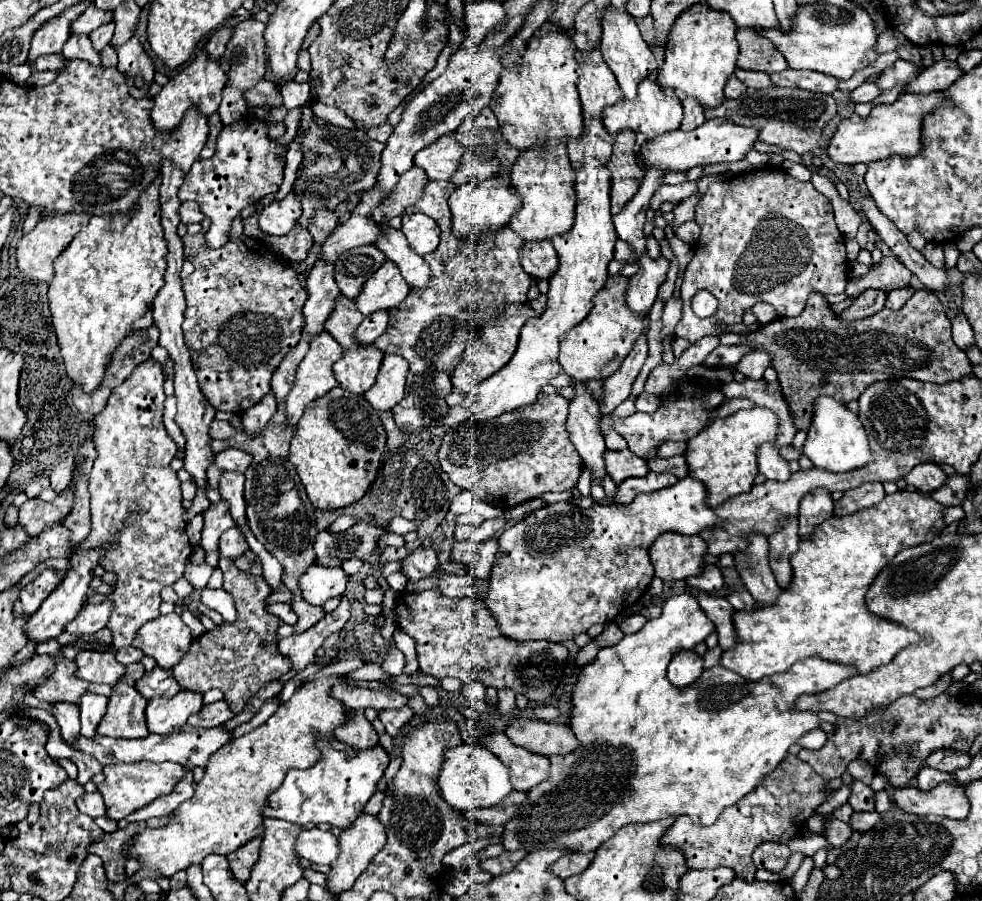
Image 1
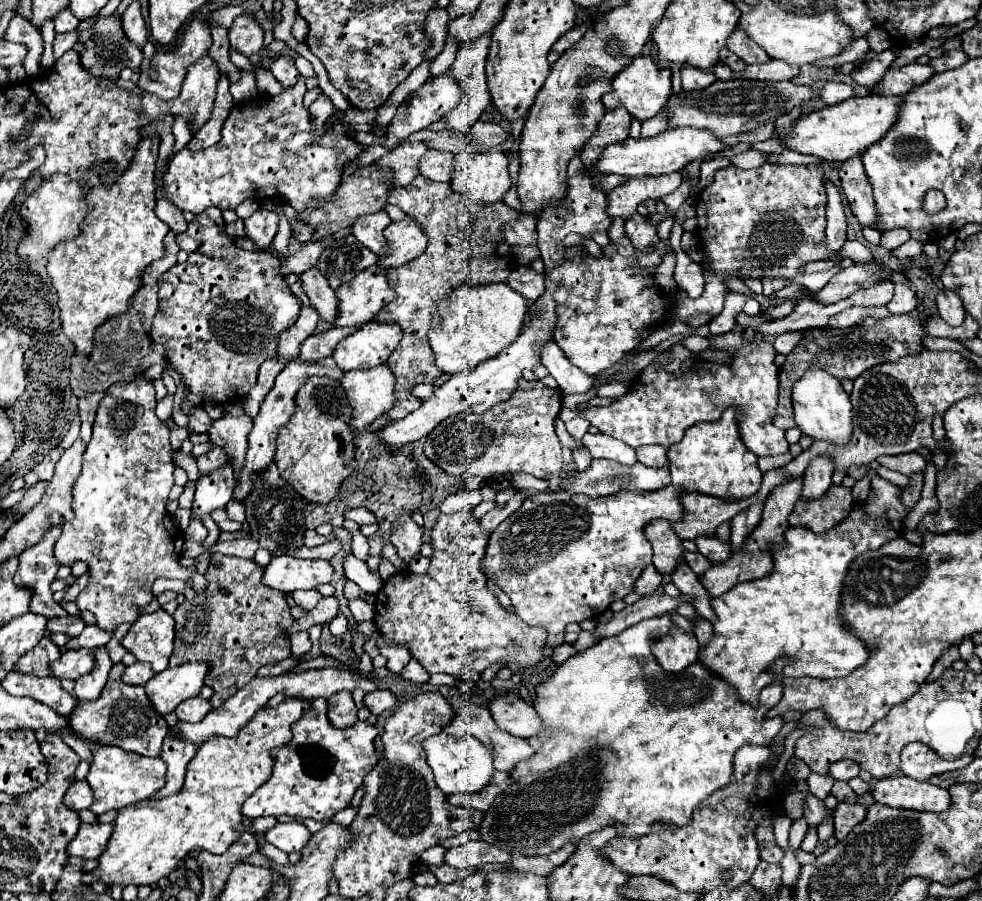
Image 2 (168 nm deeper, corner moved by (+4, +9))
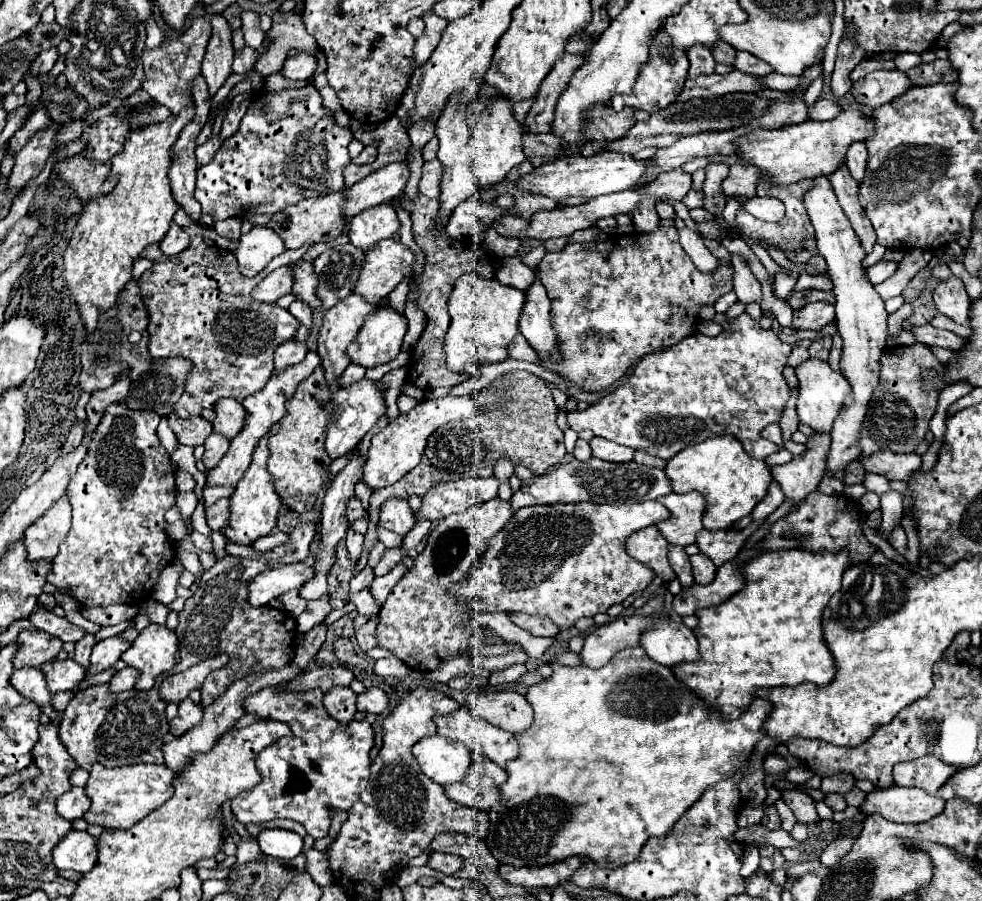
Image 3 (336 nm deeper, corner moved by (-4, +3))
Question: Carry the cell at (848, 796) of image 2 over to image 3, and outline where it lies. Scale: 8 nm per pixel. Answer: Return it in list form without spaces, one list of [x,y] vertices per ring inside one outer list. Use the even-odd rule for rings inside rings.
[[[839,793],[827,795],[827,797],[825,797],[825,805],[827,805],[829,809],[833,809],[833,811],[843,811],[843,809],[847,807],[845,797],[843,797],[843,795],[839,795]]]

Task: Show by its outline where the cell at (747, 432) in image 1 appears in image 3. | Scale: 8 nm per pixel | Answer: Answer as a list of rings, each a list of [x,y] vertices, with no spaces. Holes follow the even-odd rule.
[[[733,435],[709,437],[703,443],[685,447],[681,453],[667,461],[665,473],[675,493],[697,491],[705,497],[707,507],[703,515],[703,527],[709,531],[729,529],[741,517],[751,515],[755,505],[765,497],[773,475],[765,461],[745,455],[741,443]]]

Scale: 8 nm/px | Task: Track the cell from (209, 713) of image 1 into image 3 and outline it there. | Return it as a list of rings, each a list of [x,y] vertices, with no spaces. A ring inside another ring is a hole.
[[[185,699],[179,703],[179,711],[177,717],[173,721],[169,721],[169,733],[173,733],[175,737],[183,735],[187,729],[195,727],[203,717],[203,709],[199,705],[195,705],[191,699]]]

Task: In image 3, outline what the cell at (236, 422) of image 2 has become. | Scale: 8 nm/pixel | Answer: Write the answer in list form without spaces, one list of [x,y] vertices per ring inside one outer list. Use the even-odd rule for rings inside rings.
[[[221,399],[221,401],[217,401],[217,405],[213,405],[213,409],[217,413],[215,421],[211,423],[213,431],[225,435],[227,439],[235,437],[241,431],[245,417],[247,417],[243,405],[233,399]]]

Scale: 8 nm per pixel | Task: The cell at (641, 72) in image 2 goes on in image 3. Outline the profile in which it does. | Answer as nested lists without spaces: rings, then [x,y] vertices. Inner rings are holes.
[[[665,27],[657,29],[653,35],[653,41],[649,41],[649,61],[641,67],[641,73],[637,75],[637,81],[633,85],[633,91],[629,95],[617,95],[613,97],[611,105],[613,109],[621,111],[623,107],[633,107],[633,109],[645,109],[645,111],[659,111],[665,109],[679,93],[681,87],[687,79],[687,69],[689,69],[689,59],[687,53],[681,53],[681,49],[673,49],[669,41],[669,33],[665,33]]]

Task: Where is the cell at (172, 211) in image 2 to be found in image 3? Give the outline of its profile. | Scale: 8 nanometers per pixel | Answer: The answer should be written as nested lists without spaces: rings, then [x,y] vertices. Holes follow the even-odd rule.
[[[171,223],[165,239],[159,245],[161,253],[173,257],[173,255],[179,255],[181,251],[185,251],[187,247],[189,247],[189,235],[183,231],[183,227],[179,227],[177,223]]]

